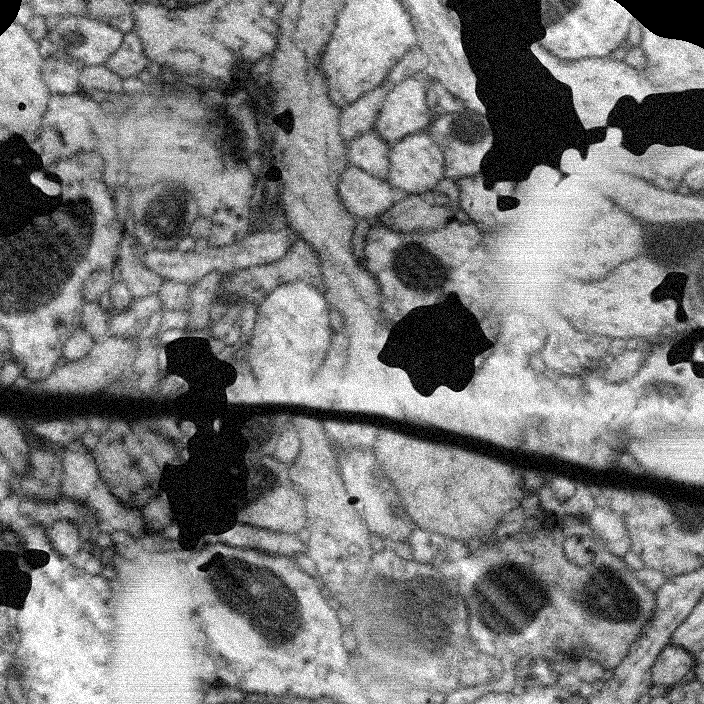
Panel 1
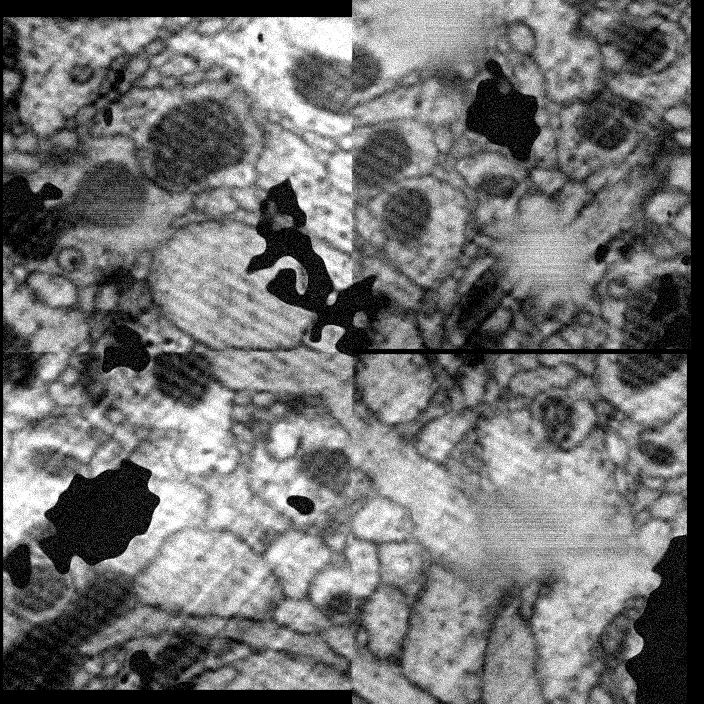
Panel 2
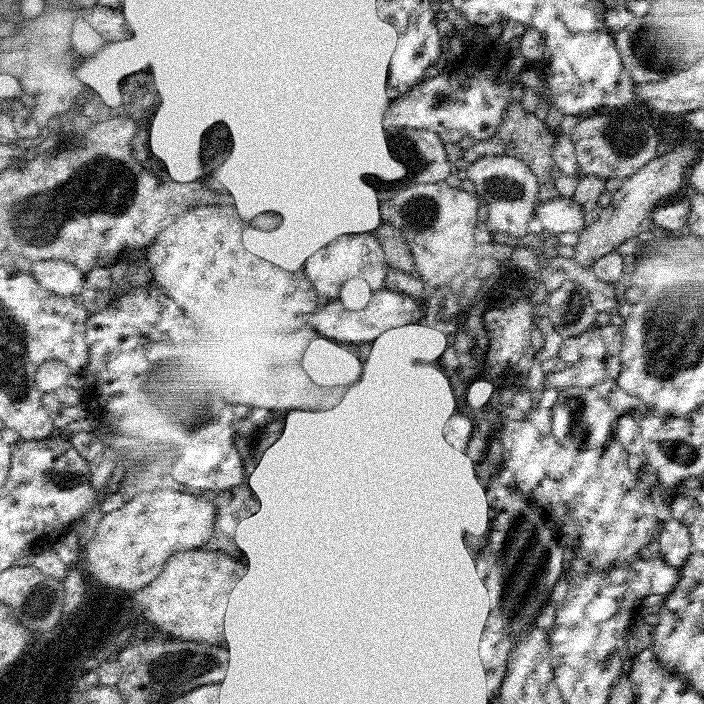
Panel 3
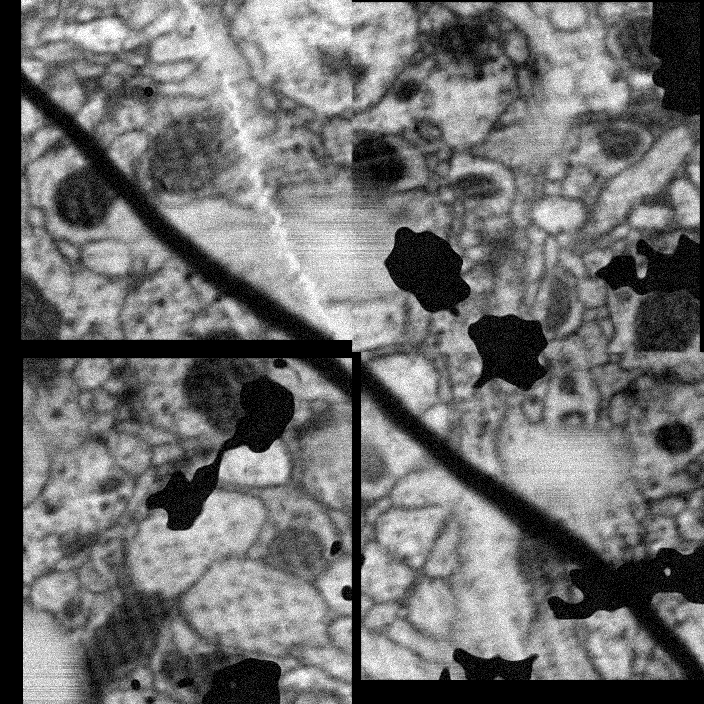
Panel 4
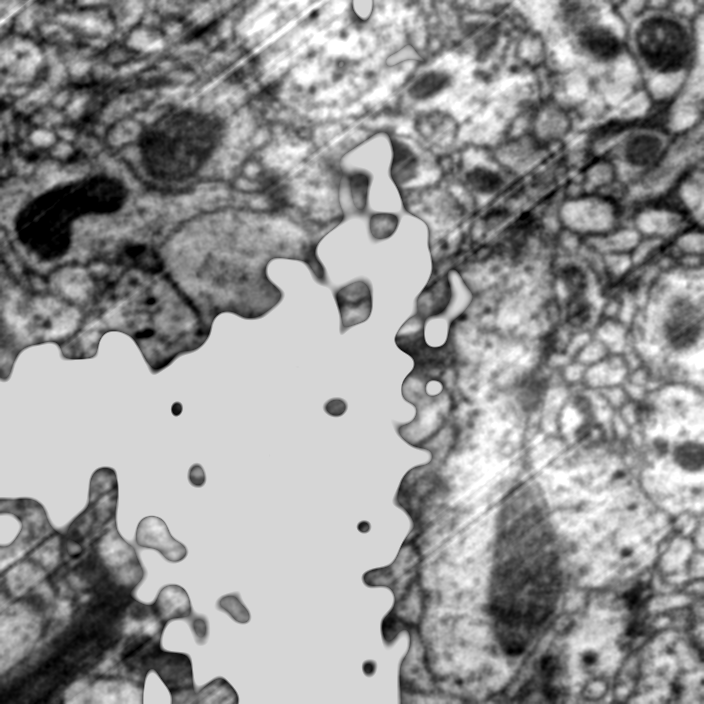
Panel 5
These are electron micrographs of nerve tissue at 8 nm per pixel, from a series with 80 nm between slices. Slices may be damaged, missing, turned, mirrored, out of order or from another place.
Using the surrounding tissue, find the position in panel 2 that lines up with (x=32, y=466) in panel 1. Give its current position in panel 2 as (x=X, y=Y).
(x=578, y=70)

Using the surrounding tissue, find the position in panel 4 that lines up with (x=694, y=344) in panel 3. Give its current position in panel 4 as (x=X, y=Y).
(x=677, y=345)

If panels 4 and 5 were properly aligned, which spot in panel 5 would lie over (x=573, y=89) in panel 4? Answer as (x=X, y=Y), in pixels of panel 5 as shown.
(x=588, y=90)

